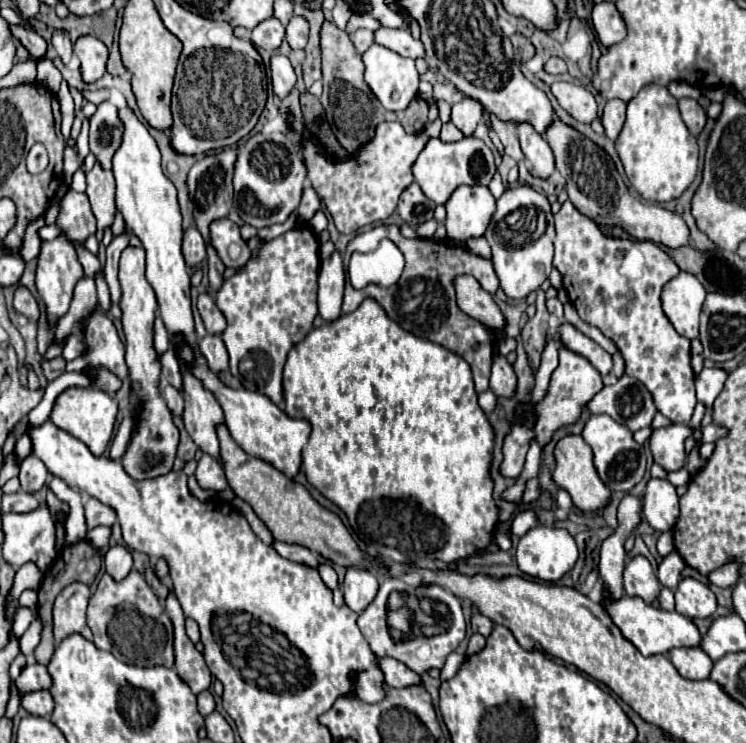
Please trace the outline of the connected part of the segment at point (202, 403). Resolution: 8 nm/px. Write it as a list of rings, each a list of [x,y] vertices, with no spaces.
[[[189,347],[181,349],[181,371],[183,371],[183,397],[185,397],[185,413],[183,423],[195,445],[219,461],[219,439],[217,427],[223,425],[223,409],[211,391],[207,391],[199,379],[195,379],[185,363],[193,359]]]

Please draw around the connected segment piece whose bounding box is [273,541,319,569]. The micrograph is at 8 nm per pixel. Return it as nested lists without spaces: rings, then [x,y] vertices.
[[[275,541],[273,547],[275,547],[275,551],[277,551],[281,557],[285,557],[285,559],[289,559],[289,561],[295,561],[295,563],[307,563],[307,567],[315,567],[315,569],[317,569],[317,565],[319,565],[317,555],[311,553],[309,549],[301,547],[301,545],[287,545],[287,543]]]

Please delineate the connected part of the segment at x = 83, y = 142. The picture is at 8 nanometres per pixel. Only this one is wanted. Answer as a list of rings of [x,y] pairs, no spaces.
[[[83,119],[83,129],[77,139],[77,157],[79,161],[83,161],[87,155],[89,155],[89,121]]]

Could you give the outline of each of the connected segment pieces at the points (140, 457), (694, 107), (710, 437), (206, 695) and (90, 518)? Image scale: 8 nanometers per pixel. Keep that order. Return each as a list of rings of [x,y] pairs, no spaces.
[[[127,245],[119,259],[119,283],[121,283],[121,311],[123,311],[123,333],[125,333],[125,347],[127,347],[127,365],[133,379],[133,399],[137,399],[141,413],[139,425],[123,455],[121,463],[123,469],[133,479],[153,479],[157,475],[165,475],[173,469],[173,461],[177,455],[179,431],[173,423],[173,415],[167,409],[161,391],[159,391],[159,377],[161,377],[161,363],[153,349],[153,319],[157,311],[157,299],[153,287],[145,279],[145,251],[143,247]]]
[[[679,99],[679,109],[681,109],[681,115],[683,115],[685,125],[697,137],[703,131],[705,123],[707,123],[705,109],[697,101],[693,101],[693,99]]]
[[[709,423],[707,427],[703,427],[703,441],[705,443],[711,443],[711,441],[717,441],[717,439],[723,439],[723,437],[727,437],[725,427],[719,427],[715,423]]]
[[[201,691],[197,695],[197,707],[199,707],[199,713],[205,717],[209,715],[213,709],[215,709],[215,701],[213,701],[213,695],[211,691]]]
[[[71,487],[80,495],[85,510],[85,523],[89,529],[97,525],[113,525],[117,521],[115,511],[109,505],[103,505],[99,499],[90,496],[85,490],[78,487]]]

